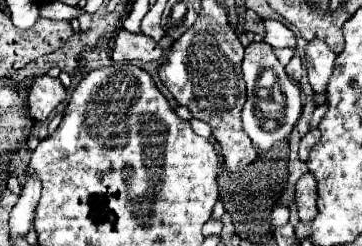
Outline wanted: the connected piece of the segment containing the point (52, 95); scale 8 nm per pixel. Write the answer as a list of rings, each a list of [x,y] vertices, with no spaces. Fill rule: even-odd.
[[[41,75],[35,79],[29,91],[29,111],[37,121],[45,121],[51,117],[55,107],[63,103],[67,97],[67,89],[59,79],[49,75]]]

